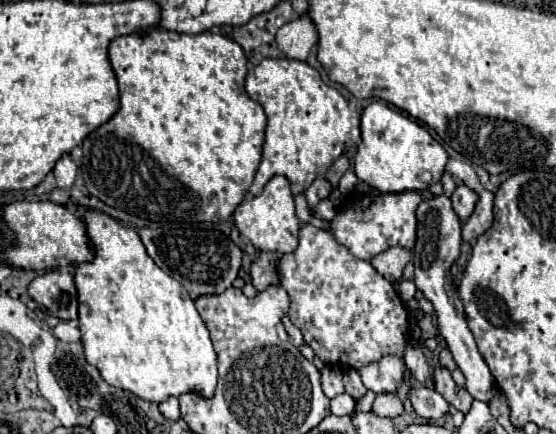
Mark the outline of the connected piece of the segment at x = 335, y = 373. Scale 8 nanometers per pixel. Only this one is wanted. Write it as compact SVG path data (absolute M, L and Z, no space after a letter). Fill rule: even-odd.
M326 366L322 370L322 390L328 398L334 398L344 392L342 386L342 370L338 366Z

